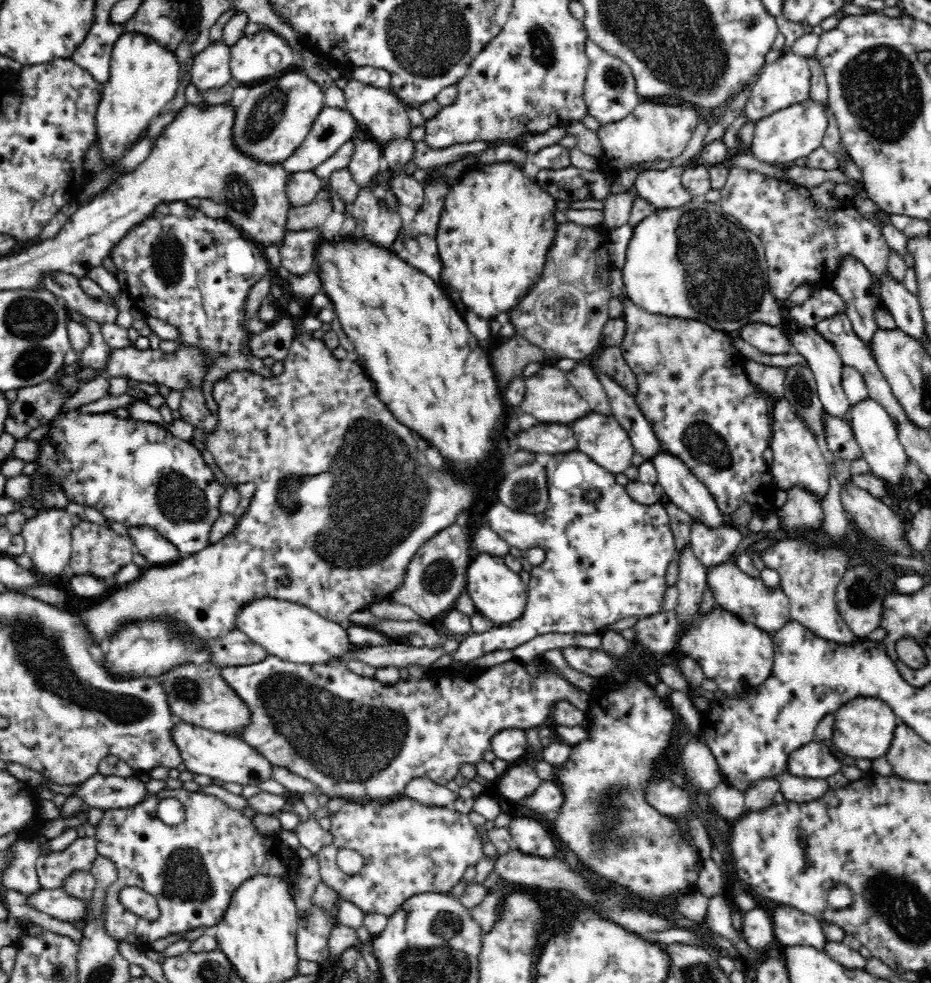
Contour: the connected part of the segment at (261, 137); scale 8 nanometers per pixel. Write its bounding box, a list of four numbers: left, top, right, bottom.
[234,66,325,163]

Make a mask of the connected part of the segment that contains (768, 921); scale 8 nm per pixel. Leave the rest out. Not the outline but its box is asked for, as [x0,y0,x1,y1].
[740,906,775,950]

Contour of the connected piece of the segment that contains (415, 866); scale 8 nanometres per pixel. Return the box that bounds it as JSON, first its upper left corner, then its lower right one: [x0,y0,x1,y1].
[317,797,483,916]

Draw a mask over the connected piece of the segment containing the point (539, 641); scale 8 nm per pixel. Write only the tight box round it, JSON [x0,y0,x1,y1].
[513,633,602,662]

